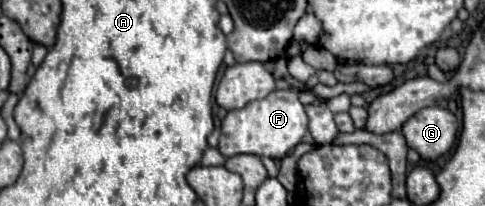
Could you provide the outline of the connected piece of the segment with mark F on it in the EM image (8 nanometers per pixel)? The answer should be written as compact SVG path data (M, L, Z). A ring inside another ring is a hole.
M276 89L260 101L252 101L242 109L232 109L222 121L222 135L218 151L228 159L240 153L252 153L258 157L284 159L304 137L308 117L304 105L298 101L296 91Z

